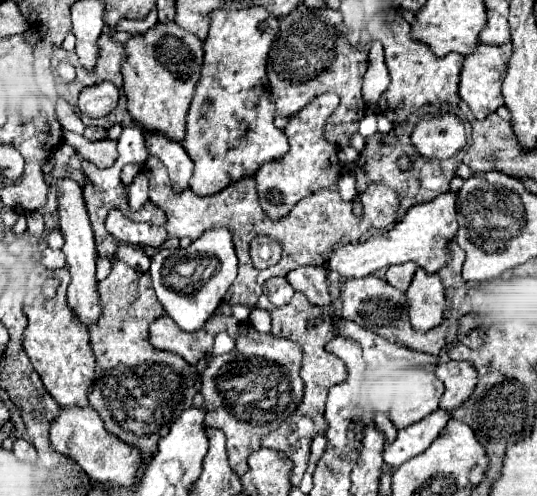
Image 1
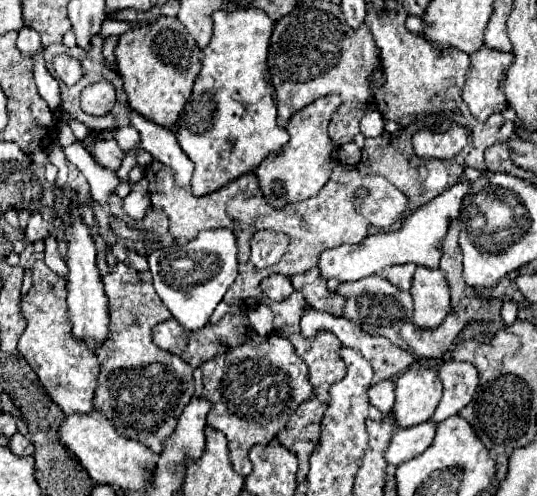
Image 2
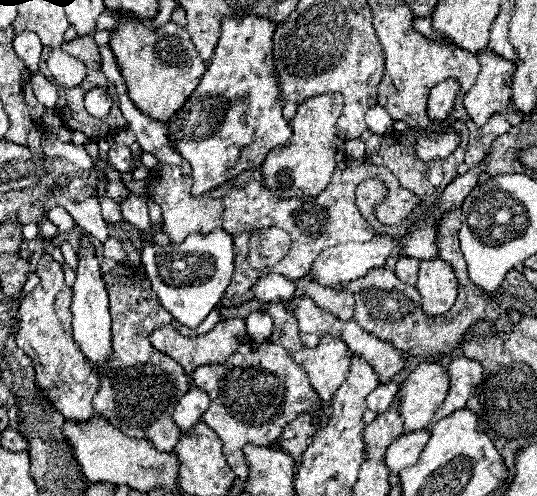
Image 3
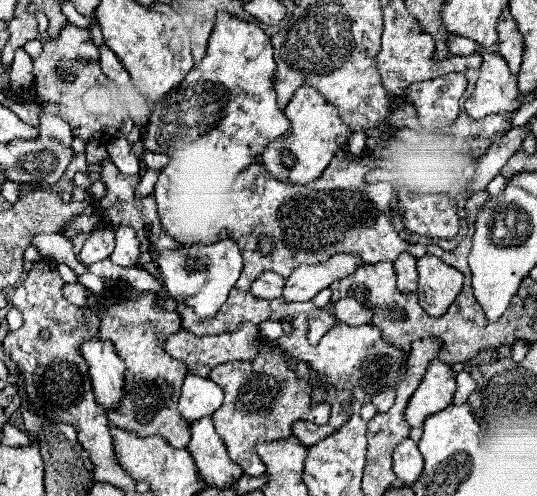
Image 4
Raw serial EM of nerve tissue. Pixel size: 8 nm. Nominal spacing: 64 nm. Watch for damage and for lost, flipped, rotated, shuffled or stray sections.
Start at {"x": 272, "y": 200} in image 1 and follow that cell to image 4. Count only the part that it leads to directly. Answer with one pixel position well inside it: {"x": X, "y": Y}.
{"x": 316, "y": 132}

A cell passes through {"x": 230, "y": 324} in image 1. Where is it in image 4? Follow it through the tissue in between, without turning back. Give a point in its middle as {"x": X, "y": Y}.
{"x": 202, "y": 354}

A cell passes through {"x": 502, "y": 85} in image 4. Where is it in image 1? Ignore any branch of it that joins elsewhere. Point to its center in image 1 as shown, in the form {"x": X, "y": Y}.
{"x": 481, "y": 84}

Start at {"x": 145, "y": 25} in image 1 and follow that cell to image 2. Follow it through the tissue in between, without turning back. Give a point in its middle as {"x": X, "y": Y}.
{"x": 111, "y": 29}

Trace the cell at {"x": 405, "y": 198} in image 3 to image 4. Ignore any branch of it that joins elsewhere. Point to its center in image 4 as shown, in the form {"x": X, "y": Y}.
{"x": 340, "y": 214}

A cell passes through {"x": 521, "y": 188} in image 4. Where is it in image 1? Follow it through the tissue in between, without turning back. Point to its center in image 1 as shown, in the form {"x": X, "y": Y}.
{"x": 501, "y": 226}

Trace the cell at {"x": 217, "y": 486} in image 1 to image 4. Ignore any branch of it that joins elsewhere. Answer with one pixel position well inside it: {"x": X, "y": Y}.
{"x": 209, "y": 452}

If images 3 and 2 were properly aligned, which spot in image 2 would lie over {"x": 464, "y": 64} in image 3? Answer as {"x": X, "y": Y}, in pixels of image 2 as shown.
{"x": 463, "y": 64}

